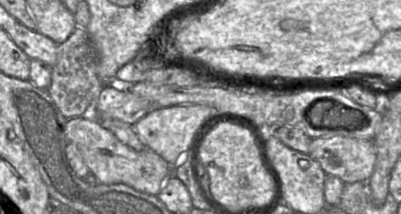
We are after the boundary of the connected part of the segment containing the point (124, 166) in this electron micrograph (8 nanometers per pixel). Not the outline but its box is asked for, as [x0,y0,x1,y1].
[64,116,172,196]

